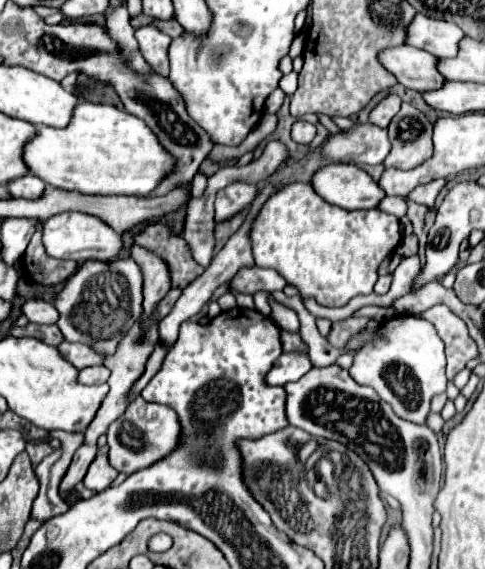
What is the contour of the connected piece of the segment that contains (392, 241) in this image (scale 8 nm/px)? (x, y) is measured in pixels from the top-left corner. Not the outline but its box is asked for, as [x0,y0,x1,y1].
[251,181,401,307]

